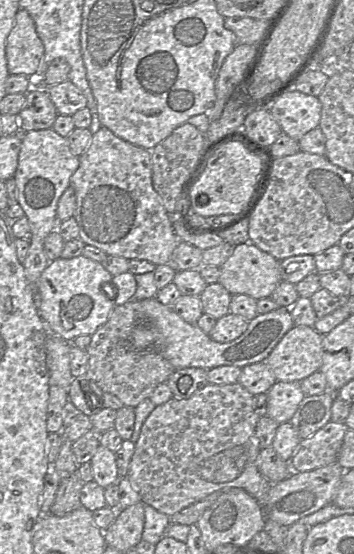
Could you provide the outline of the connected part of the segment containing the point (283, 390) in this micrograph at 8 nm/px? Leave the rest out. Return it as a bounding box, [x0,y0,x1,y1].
[266,381,306,424]

